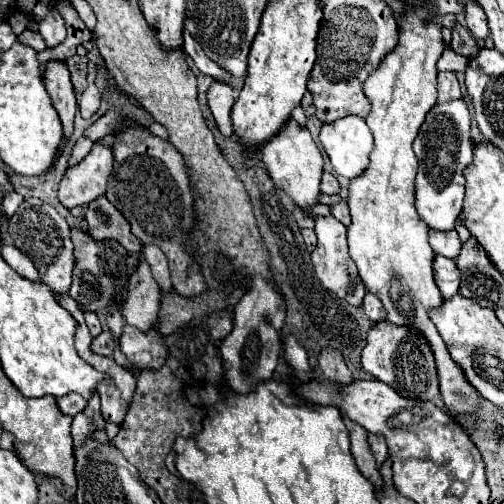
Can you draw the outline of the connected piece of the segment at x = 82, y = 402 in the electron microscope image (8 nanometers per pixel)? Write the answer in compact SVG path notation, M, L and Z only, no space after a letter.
M67 394L67 396L63 396L63 398L57 400L57 406L59 406L59 410L65 416L73 418L73 416L77 416L87 406L87 400L83 396L79 396L79 394Z

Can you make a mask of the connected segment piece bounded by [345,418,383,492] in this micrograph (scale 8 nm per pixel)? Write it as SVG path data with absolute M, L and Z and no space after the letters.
M345 418L345 426L349 430L349 436L351 436L351 454L359 466L359 470L373 482L375 490L383 490L383 478L375 466L375 458L371 454L371 448L369 448L369 442L367 442L367 432L365 428L361 428L357 422Z

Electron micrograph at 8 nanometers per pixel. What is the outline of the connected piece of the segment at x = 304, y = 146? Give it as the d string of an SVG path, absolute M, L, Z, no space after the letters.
M289 120L287 126L273 140L263 144L259 150L261 150L263 166L267 168L269 176L277 184L277 188L281 188L299 208L303 208L303 212L313 216L311 208L319 206L319 196L323 194L321 192L323 156L321 156L319 148L315 146L309 130L299 128L299 124L295 124L295 120Z

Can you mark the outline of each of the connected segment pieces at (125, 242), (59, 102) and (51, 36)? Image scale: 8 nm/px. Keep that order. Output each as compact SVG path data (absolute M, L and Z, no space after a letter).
M105 196L89 204L87 224L89 224L89 234L95 240L117 240L129 252L139 252L143 248L141 240L133 236L125 216Z
M49 60L43 66L43 82L63 122L63 134L67 140L73 132L73 116L77 112L77 100L75 100L75 92L73 92L67 66L61 60Z
M53 8L47 12L47 16L39 22L39 34L47 42L49 48L61 44L65 40L65 20L63 16Z

